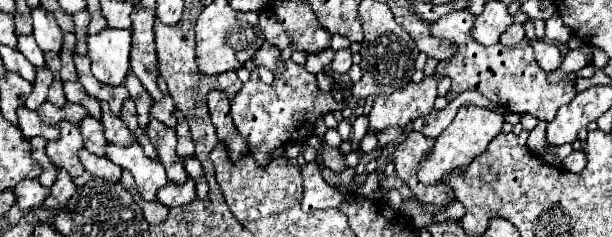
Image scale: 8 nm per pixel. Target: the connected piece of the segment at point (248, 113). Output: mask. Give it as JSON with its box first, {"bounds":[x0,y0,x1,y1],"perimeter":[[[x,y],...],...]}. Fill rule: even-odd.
{"bounds":[232,59,348,157],"perimeter":[[[292,59],[284,61],[282,73],[274,71],[274,81],[270,85],[262,83],[256,67],[250,75],[250,81],[244,83],[242,89],[236,93],[236,97],[232,99],[232,119],[240,135],[244,135],[244,139],[248,141],[250,153],[254,157],[260,157],[260,155],[270,157],[278,147],[286,143],[304,143],[314,133],[314,125],[322,109],[326,115],[326,113],[334,113],[336,109],[342,111],[348,105],[346,103],[348,87],[336,83],[334,89],[342,91],[344,101],[336,101],[332,91],[322,93],[316,85],[316,75],[308,73],[302,65],[296,65]],[[258,121],[264,127],[258,127]]]}

